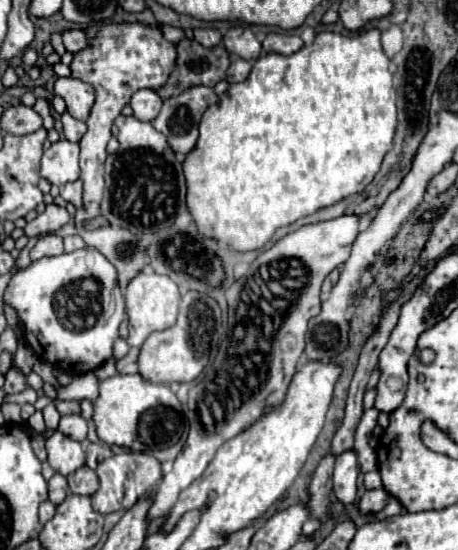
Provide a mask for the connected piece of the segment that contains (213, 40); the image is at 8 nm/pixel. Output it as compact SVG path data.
M207 27L207 29L195 29L193 33L195 33L195 41L199 41L201 45L207 45L207 47L215 47L223 39L221 33L217 29L211 29L211 27Z

